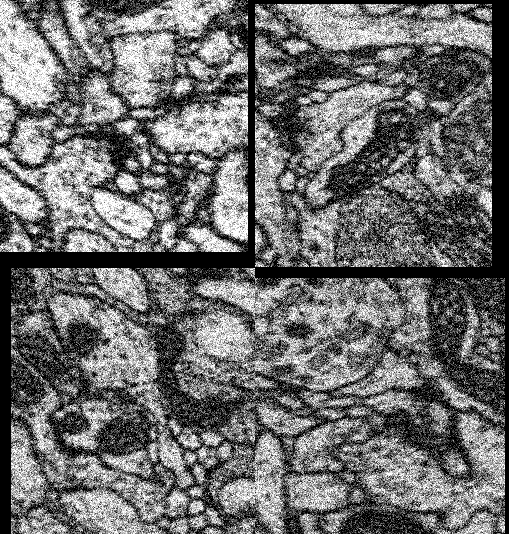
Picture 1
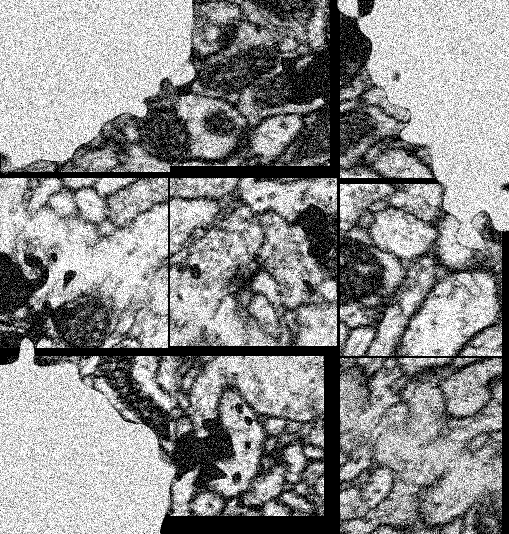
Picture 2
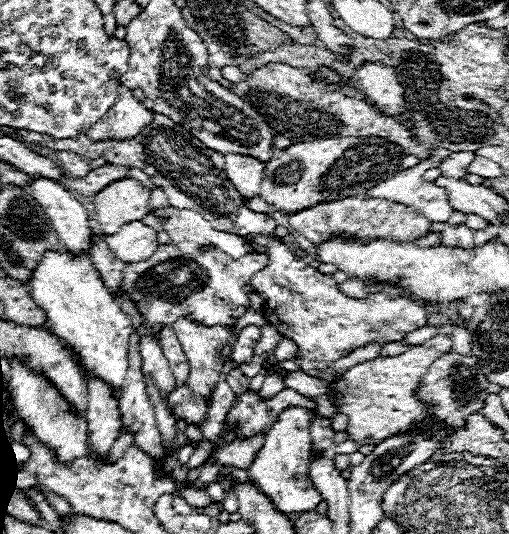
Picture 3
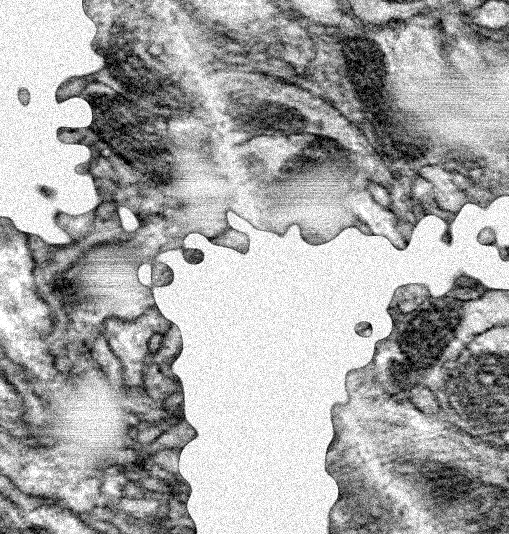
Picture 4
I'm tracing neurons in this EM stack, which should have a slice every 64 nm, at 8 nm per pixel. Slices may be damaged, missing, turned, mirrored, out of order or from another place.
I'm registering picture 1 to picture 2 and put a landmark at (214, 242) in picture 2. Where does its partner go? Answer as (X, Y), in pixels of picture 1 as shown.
(264, 21)

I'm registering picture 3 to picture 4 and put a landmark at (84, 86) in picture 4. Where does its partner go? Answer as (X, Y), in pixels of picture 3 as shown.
(140, 117)

